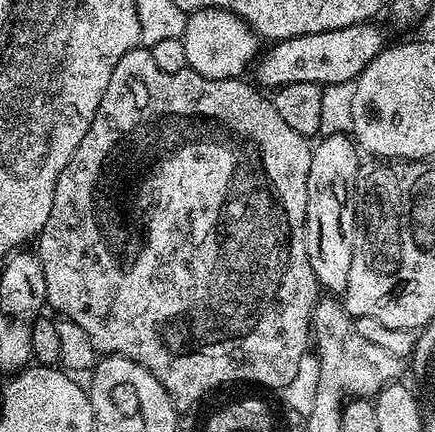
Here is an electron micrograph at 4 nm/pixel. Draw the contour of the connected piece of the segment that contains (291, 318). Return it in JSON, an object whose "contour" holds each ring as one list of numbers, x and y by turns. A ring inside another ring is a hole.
{"contour":[[137,48,126,52,126,56,122,56,122,60,118,60,114,72,110,72,110,84,106,84,106,92,102,92,102,100,98,104,94,124,90,124,90,132,86,132,86,136,82,136,82,144,78,144,78,152,74,152,70,164,66,164,66,168,62,168,58,180,54,184,54,204,50,204,50,217,46,219,46,224,35,243,37,246,34,246,34,253,42,264,42,276,46,278,47,305,51,309,53,306,60,318,69,318,74,324,78,324,78,328,82,328,82,332,86,332,86,336,90,336,90,344,94,344,94,348,101,355,117,354,142,364,142,368,146,368,146,372,154,375,158,384,162,384,162,388,166,388,166,392,171,396,177,411,180,412,190,409,203,394,210,393,215,386,220,386,223,382,257,382,260,386,286,387,290,384,290,380,294,380,294,376,298,376,300,367,305,361,304,353,307,350,309,353,310,350,312,309,316,307,318,301,318,293,316,294,318,283,314,276,314,270,310,268,310,260,306,256,306,236,304,235,306,176,310,176,312,146,309,139,294,132,294,128,288,127,282,120,282,116,278,116,278,108,274,108,271,97,265,96,263,98,259,94,261,91,251,81,249,81,250,83,244,81,243,77,207,78,190,68,178,72,162,72,161,68,154,64,151,49]]}

